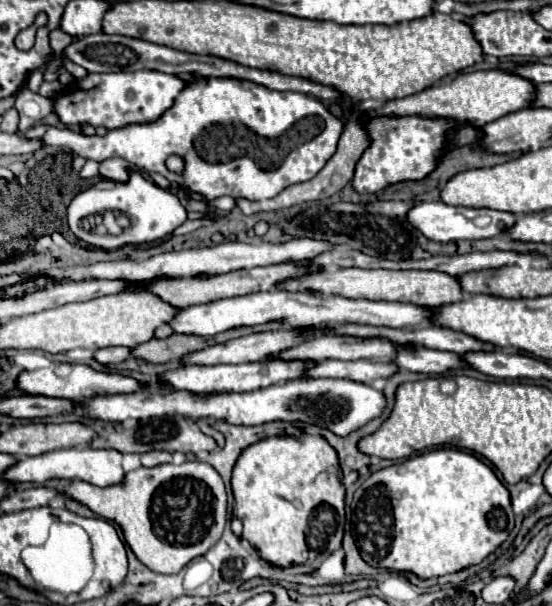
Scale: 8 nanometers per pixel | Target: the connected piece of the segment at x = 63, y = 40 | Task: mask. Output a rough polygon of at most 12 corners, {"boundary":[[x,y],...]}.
{"boundary":[[59,29],[51,31],[49,39],[54,51],[72,42],[72,37]]}

